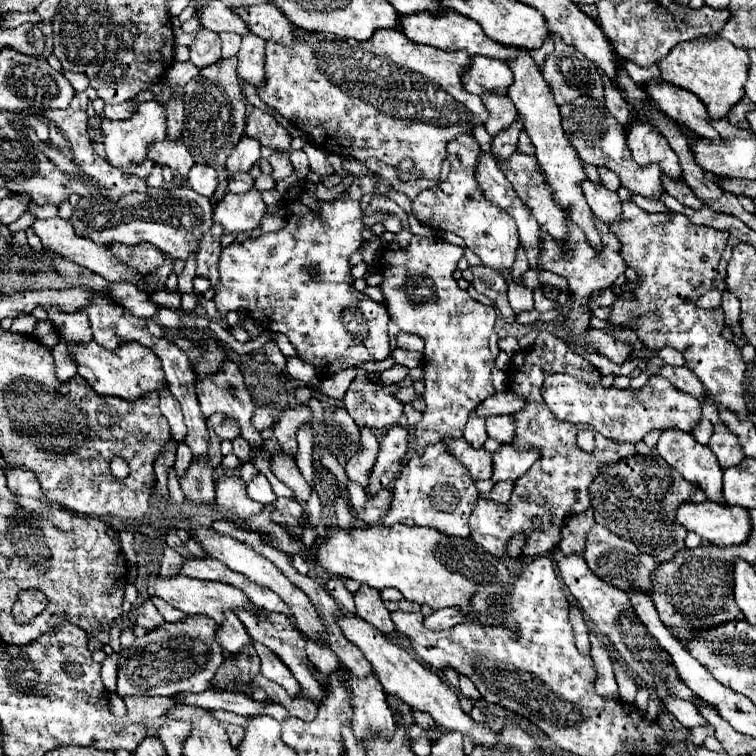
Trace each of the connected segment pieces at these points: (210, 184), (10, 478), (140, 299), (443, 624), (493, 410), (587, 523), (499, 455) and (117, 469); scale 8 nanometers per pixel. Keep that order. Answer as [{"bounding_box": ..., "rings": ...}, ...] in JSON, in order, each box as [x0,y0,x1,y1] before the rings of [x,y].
[{"bounding_box":[187,164,217,196],"rings":[[[195,164],[189,170],[187,182],[197,194],[211,196],[215,192],[215,188],[217,188],[217,172],[215,172],[215,168],[209,168],[209,166],[203,166],[203,164]]]},{"bounding_box":[5,466,43,500],"rings":[[[7,466],[5,476],[7,476],[7,488],[13,494],[35,498],[35,500],[43,498],[39,482],[37,482],[37,478],[35,478],[35,474],[31,470],[27,470],[23,466]]]},{"bounding_box":[109,282,157,318],"rings":[[[113,282],[109,284],[109,292],[111,292],[111,298],[121,304],[123,308],[127,308],[129,312],[133,312],[135,316],[141,316],[141,318],[153,318],[155,312],[157,312],[157,304],[151,302],[149,294],[147,292],[139,292],[139,288],[135,288],[133,284],[127,284],[127,282]]]},{"bounding_box":[425,608,467,630],"rings":[[[445,608],[445,610],[437,610],[431,616],[427,616],[425,626],[431,630],[447,630],[465,620],[467,620],[467,616],[463,616],[463,612],[459,612],[459,608]]]},{"bounding_box":[475,392,525,418],"rings":[[[503,392],[503,394],[493,394],[491,398],[483,400],[475,412],[483,418],[487,416],[503,416],[503,414],[515,414],[523,408],[525,400],[513,392]]]},{"bounding_box":[559,508,595,554],"rings":[[[591,508],[587,512],[567,516],[567,520],[565,520],[565,524],[561,529],[562,540],[559,544],[563,554],[583,554],[585,534],[593,524],[595,524],[595,518],[593,518]]]},{"bounding_box":[493,442,539,482],"rings":[[[511,442],[501,444],[493,452],[493,462],[495,462],[495,472],[493,472],[493,482],[505,482],[505,480],[517,480],[523,476],[535,462],[539,460],[539,450],[537,448],[517,448]]]},{"bounding_box":[111,456,129,480],"rings":[[[115,456],[115,458],[111,460],[111,474],[113,474],[117,480],[123,480],[123,478],[127,478],[127,476],[129,476],[129,468],[127,468],[127,462],[125,462],[123,458]]]}]

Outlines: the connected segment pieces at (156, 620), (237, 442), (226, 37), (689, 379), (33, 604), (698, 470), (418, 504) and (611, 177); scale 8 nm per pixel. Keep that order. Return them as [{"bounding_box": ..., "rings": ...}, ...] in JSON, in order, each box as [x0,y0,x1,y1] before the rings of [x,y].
[{"bounding_box":[133,600,165,630],"rings":[[[145,600],[141,606],[137,606],[133,618],[135,618],[135,624],[139,624],[139,626],[143,626],[147,630],[153,630],[153,628],[157,628],[157,626],[161,626],[165,622],[151,600]]]},{"bounding_box":[232,436,252,462],"rings":[[[238,436],[232,441],[233,453],[240,461],[245,462],[249,460],[249,454],[252,449],[251,445],[242,437]]]},{"bounding_box":[221,32,241,58],"rings":[[[221,32],[221,42],[223,42],[223,58],[231,58],[237,54],[241,46],[241,36],[233,32]]]},{"bounding_box":[661,364,707,402],"rings":[[[665,364],[661,368],[661,376],[665,376],[675,388],[681,388],[683,392],[695,396],[699,402],[703,402],[703,396],[707,394],[707,390],[703,388],[701,380],[687,368],[687,366],[669,366]]]},{"bounding_box":[13,590,47,624],"rings":[[[23,590],[13,606],[13,618],[23,624],[33,620],[37,614],[43,612],[47,604],[47,598],[43,598],[43,594],[39,590]]]},{"bounding_box":[657,430,723,504],"rings":[[[665,430],[661,434],[661,440],[657,444],[657,450],[661,454],[661,458],[675,468],[687,482],[695,484],[699,490],[703,490],[703,494],[707,496],[707,500],[723,504],[723,496],[721,496],[721,476],[723,470],[719,468],[719,462],[715,458],[715,454],[711,452],[709,446],[701,446],[689,432],[681,432],[681,430]]]},{"bounding_box":[383,442,479,538],"rings":[[[445,442],[429,444],[423,454],[413,454],[409,464],[401,470],[393,486],[393,502],[385,514],[383,524],[409,524],[409,526],[433,526],[449,536],[469,538],[469,516],[479,492],[463,464],[455,460]]]},{"bounding_box":[597,168,621,190],"rings":[[[597,168],[599,176],[601,176],[601,184],[607,188],[607,190],[617,190],[621,184],[619,184],[619,178],[615,176],[615,172],[607,170],[607,168]]]}]

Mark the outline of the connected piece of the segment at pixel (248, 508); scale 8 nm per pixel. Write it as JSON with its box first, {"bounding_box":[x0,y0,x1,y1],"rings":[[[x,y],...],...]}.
{"bounding_box":[215,474,263,520],"rings":[[[221,474],[215,480],[215,494],[215,506],[219,508],[219,512],[239,516],[241,520],[247,520],[263,508],[263,504],[249,500],[247,488],[239,476]]]}

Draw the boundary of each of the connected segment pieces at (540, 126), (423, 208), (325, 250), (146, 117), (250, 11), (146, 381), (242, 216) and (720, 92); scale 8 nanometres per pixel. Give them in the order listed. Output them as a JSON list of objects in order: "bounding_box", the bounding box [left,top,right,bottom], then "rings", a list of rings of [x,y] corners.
[{"bounding_box":[507,50,601,250],"rings":[[[519,50],[517,58],[507,60],[507,64],[509,64],[511,72],[513,72],[513,82],[511,82],[511,88],[507,88],[507,96],[513,100],[519,116],[523,118],[525,132],[531,138],[531,142],[535,144],[535,148],[537,148],[535,156],[537,156],[537,160],[541,164],[541,170],[547,174],[549,186],[555,190],[555,200],[563,208],[573,206],[571,218],[583,228],[589,244],[593,248],[601,250],[601,238],[599,238],[599,234],[597,234],[597,230],[593,226],[593,212],[587,206],[587,202],[583,198],[583,192],[579,188],[579,182],[585,180],[587,176],[583,172],[583,166],[581,166],[581,160],[579,160],[577,152],[573,150],[573,146],[569,144],[567,134],[561,128],[559,106],[555,104],[555,100],[551,96],[551,88],[547,88],[547,82],[543,80],[541,68],[535,64],[535,60],[531,58],[531,54],[527,50]]]},{"bounding_box":[413,134,519,272],"rings":[[[463,134],[451,140],[451,144],[447,144],[447,156],[451,160],[451,172],[447,180],[431,190],[423,190],[417,198],[413,198],[413,214],[421,224],[433,230],[461,236],[485,266],[501,272],[501,268],[513,266],[519,236],[515,220],[511,220],[511,216],[507,216],[507,212],[503,212],[497,204],[491,204],[475,180],[475,164],[479,164],[479,152],[481,148],[471,134]]]},{"bounding_box":[215,176,391,374],"rings":[[[377,176],[355,178],[355,182],[347,188],[347,192],[335,202],[323,202],[301,192],[299,202],[293,202],[289,208],[289,218],[283,230],[267,232],[257,238],[247,238],[243,242],[225,246],[219,258],[221,284],[215,294],[219,314],[225,318],[227,312],[245,308],[261,328],[283,332],[297,348],[299,358],[311,362],[321,374],[335,374],[345,368],[353,368],[359,362],[385,360],[391,354],[387,336],[387,322],[389,322],[387,308],[379,302],[369,300],[363,292],[357,292],[351,286],[351,266],[349,266],[351,254],[363,242],[361,230],[365,226],[361,220],[363,212],[359,200],[367,192],[371,192],[375,184]]]},{"bounding_box":[103,102,167,170],"rings":[[[143,102],[139,104],[137,112],[134,112],[131,118],[126,120],[105,120],[103,126],[105,130],[105,146],[107,146],[107,160],[111,166],[121,168],[121,170],[129,170],[139,166],[145,158],[147,158],[147,148],[149,144],[163,140],[167,134],[167,122],[165,122],[165,108],[159,102]]]},{"bounding_box":[235,4,295,46],"rings":[[[257,4],[257,6],[247,6],[247,8],[235,8],[241,16],[241,20],[247,24],[247,28],[265,38],[265,40],[275,40],[283,46],[291,46],[295,42],[295,26],[273,6],[273,4]]]},{"bounding_box":[67,340,165,402],"rings":[[[95,340],[87,344],[67,344],[71,358],[77,364],[77,374],[87,380],[87,384],[99,394],[99,396],[119,396],[127,402],[135,402],[139,396],[161,390],[165,386],[165,376],[159,358],[155,352],[143,344],[129,342],[119,346],[115,352],[101,348]]]},{"bounding_box":[213,186,267,234],"rings":[[[253,186],[245,194],[227,192],[213,210],[213,222],[225,228],[225,234],[251,232],[261,224],[267,206],[261,192]]]},{"bounding_box":[657,38,749,120],"rings":[[[695,38],[687,42],[679,42],[663,60],[657,62],[661,70],[661,78],[669,84],[675,84],[679,88],[685,88],[693,92],[709,112],[711,120],[719,120],[727,116],[727,112],[737,104],[745,92],[743,84],[747,80],[747,70],[749,70],[749,56],[743,48],[733,46],[729,40],[723,38]]]}]

